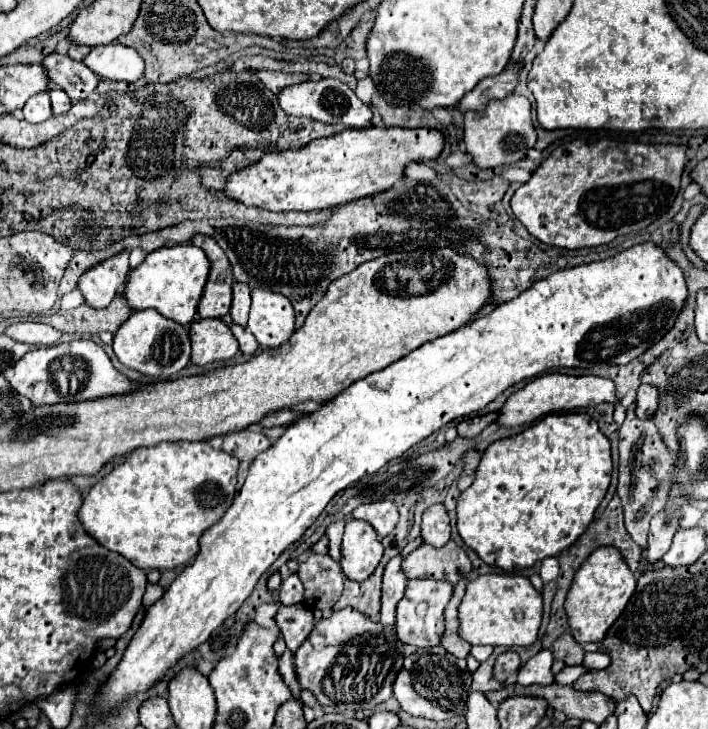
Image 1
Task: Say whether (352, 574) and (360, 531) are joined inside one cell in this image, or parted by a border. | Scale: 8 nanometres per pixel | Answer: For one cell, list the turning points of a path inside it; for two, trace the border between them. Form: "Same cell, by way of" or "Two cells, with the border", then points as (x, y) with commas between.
Same cell, by way of (354, 541)

